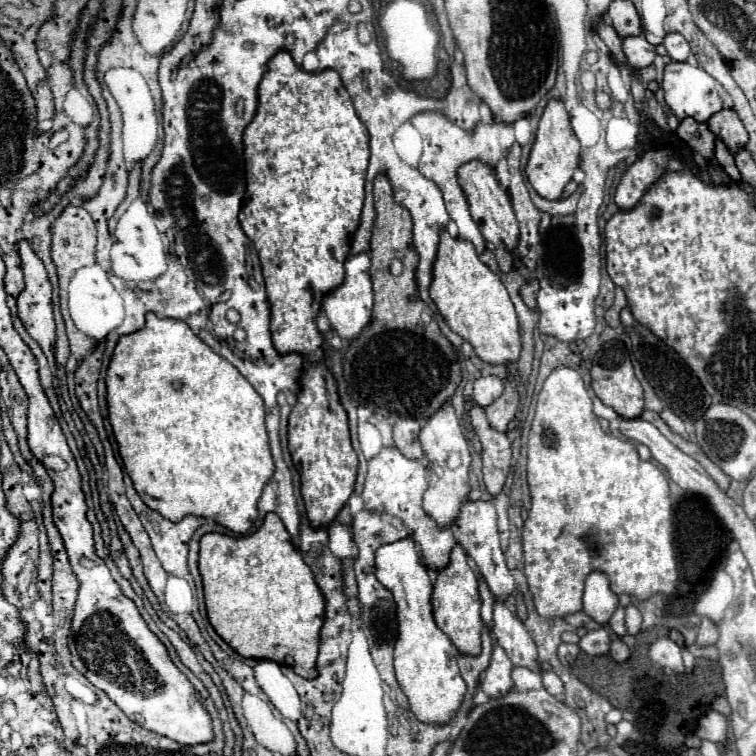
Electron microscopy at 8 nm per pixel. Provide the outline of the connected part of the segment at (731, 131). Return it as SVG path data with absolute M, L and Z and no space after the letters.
M720 110L718 114L714 114L708 122L708 128L718 140L726 144L730 154L736 154L738 146L746 146L748 142L748 132L734 110Z

